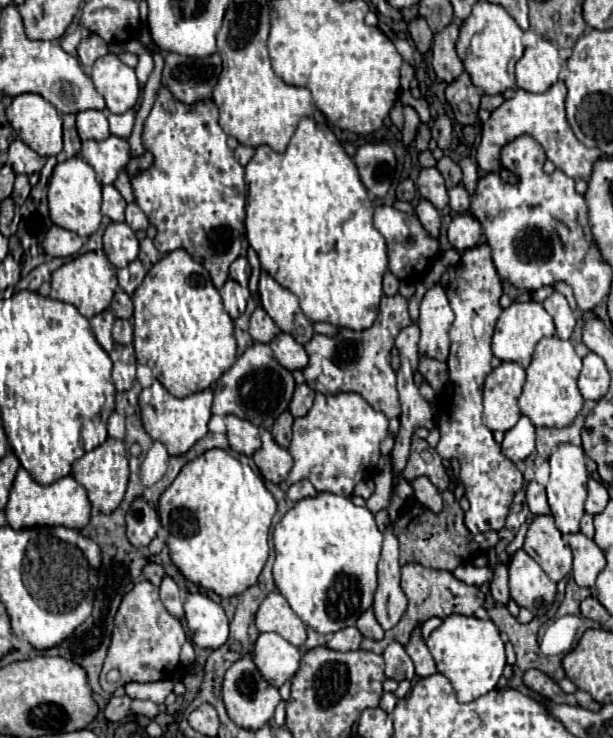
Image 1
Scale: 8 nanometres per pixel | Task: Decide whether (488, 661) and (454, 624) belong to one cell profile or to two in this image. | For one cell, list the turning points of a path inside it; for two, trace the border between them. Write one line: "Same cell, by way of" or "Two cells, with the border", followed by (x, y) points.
Same cell, by way of (472, 643)

